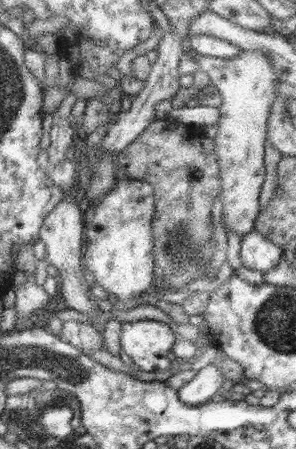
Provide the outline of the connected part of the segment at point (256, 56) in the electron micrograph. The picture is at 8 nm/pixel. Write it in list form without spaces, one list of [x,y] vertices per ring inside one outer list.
[[[261,49],[241,50],[238,55],[228,59],[220,59],[197,54],[194,58],[208,77],[208,83],[213,85],[221,95],[222,103],[219,107],[218,130],[214,136],[214,151],[217,155],[219,180],[221,181],[222,224],[225,231],[236,234],[240,239],[246,232],[254,230],[254,221],[259,215],[258,198],[263,183],[265,169],[262,164],[264,141],[267,136],[267,117],[272,102],[275,100],[275,82],[277,75],[273,70],[270,56]]]

